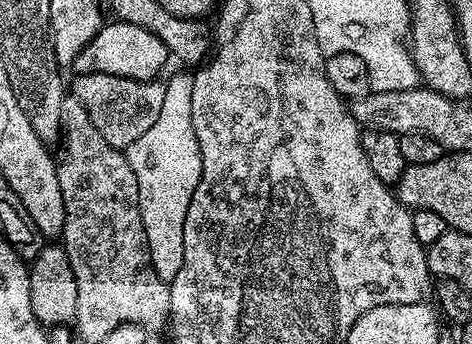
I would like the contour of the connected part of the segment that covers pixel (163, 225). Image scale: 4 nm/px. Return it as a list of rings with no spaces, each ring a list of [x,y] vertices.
[[[189,72],[174,73],[165,78],[164,104],[160,106],[156,123],[152,123],[152,127],[124,151],[136,175],[150,262],[156,267],[156,275],[167,283],[176,279],[176,271],[180,271],[184,263],[184,218],[202,174],[200,143],[196,143],[196,131],[192,131],[193,82]]]

